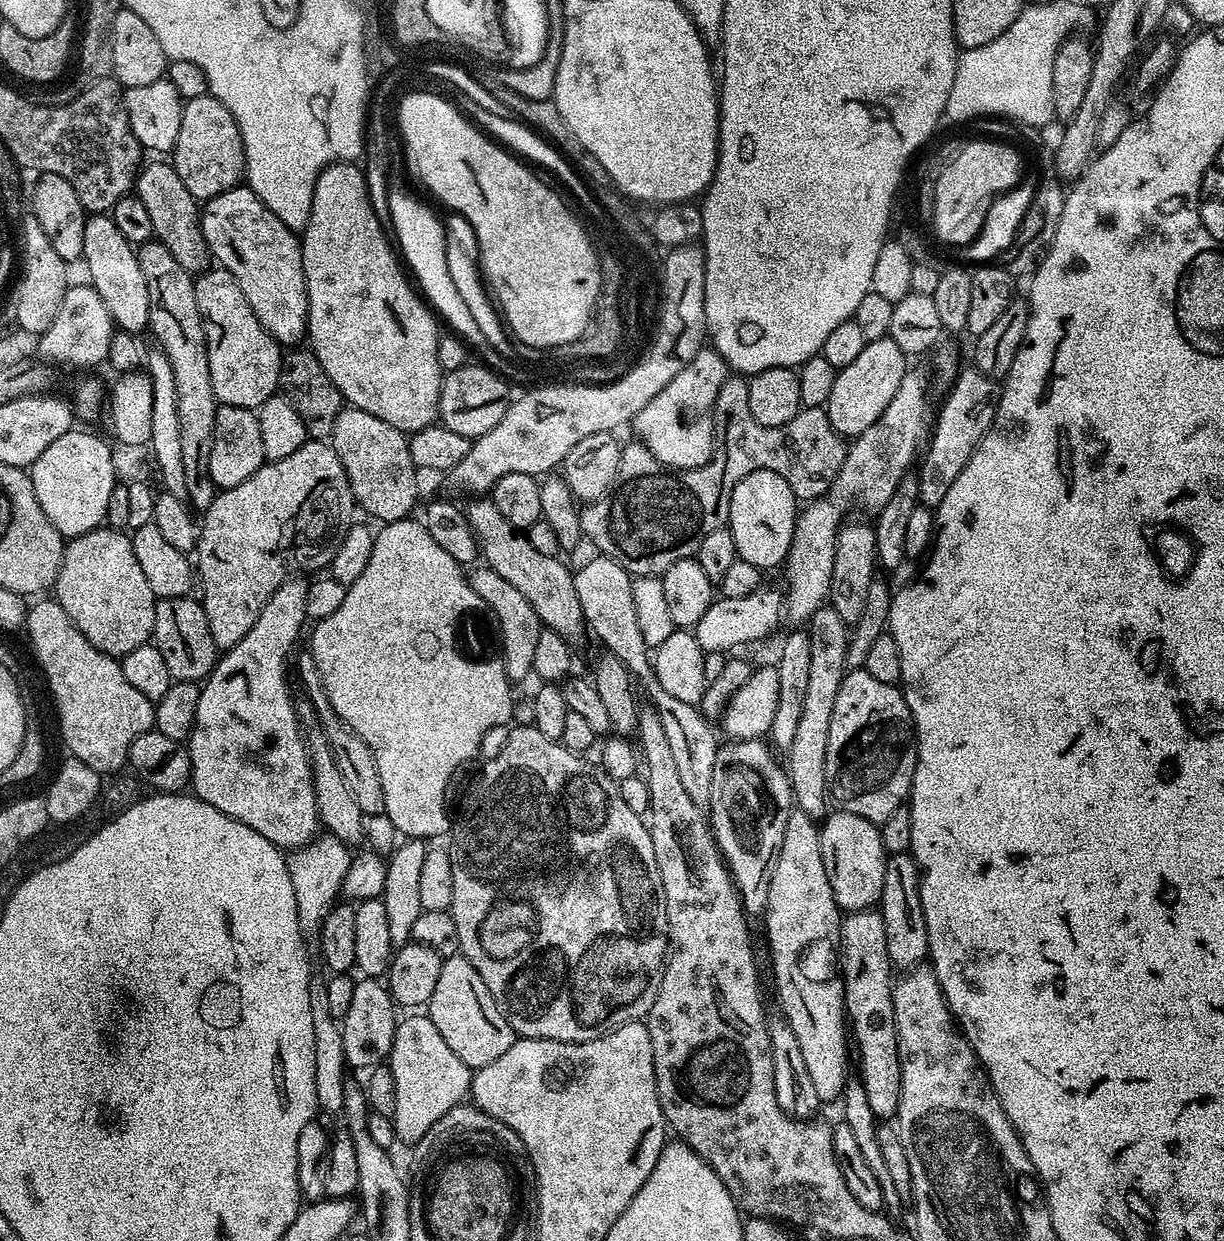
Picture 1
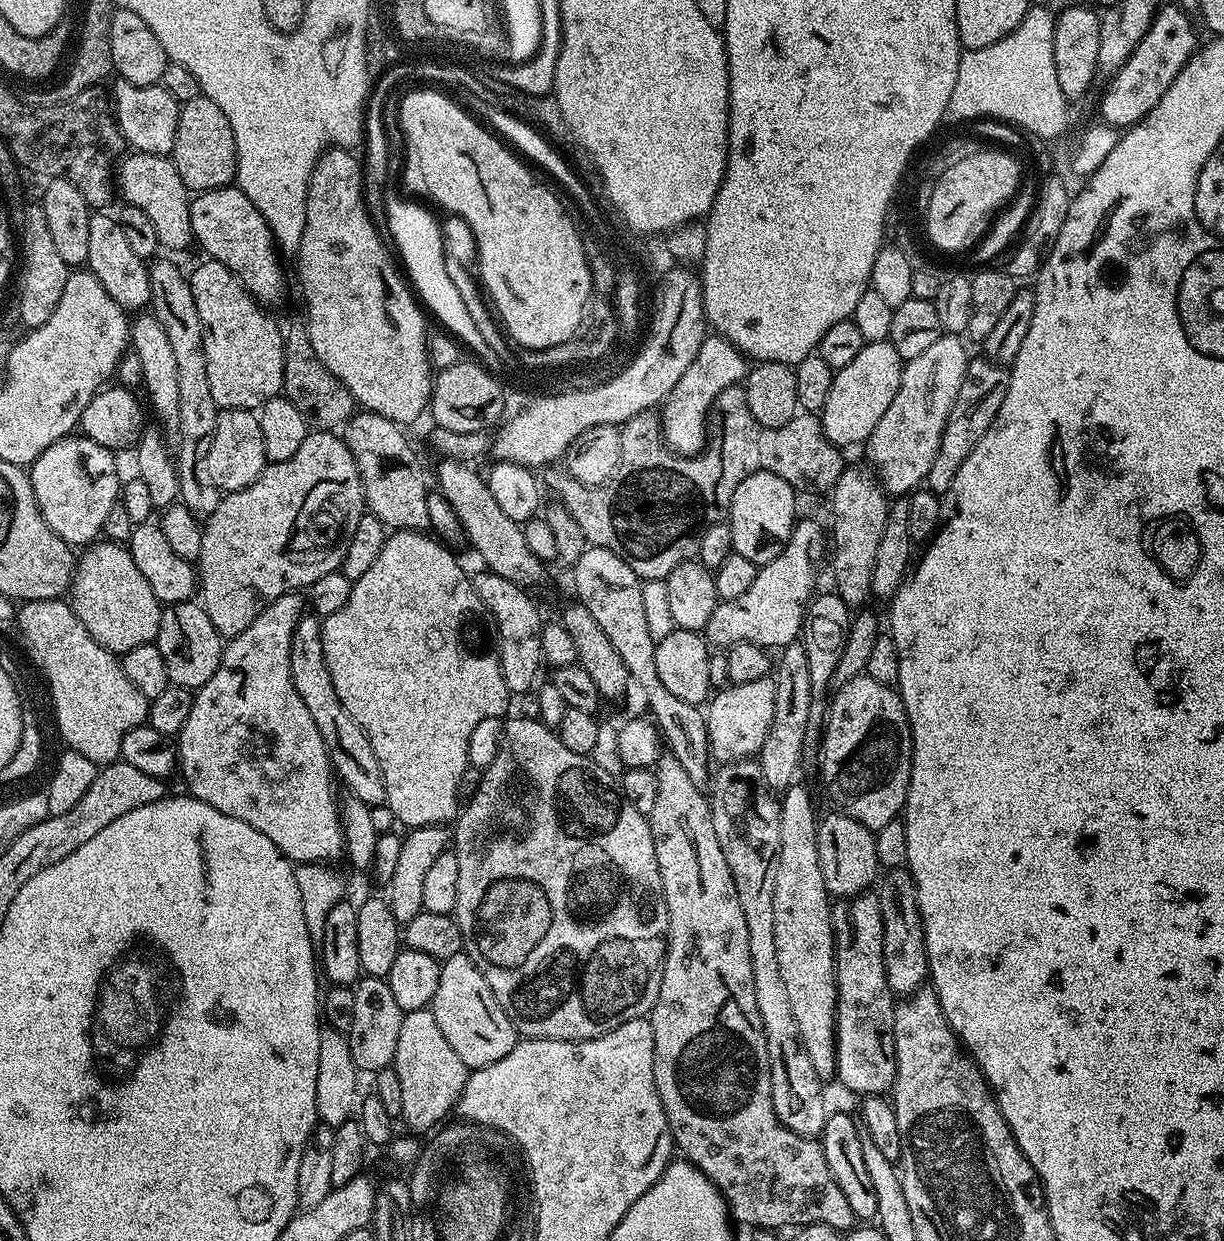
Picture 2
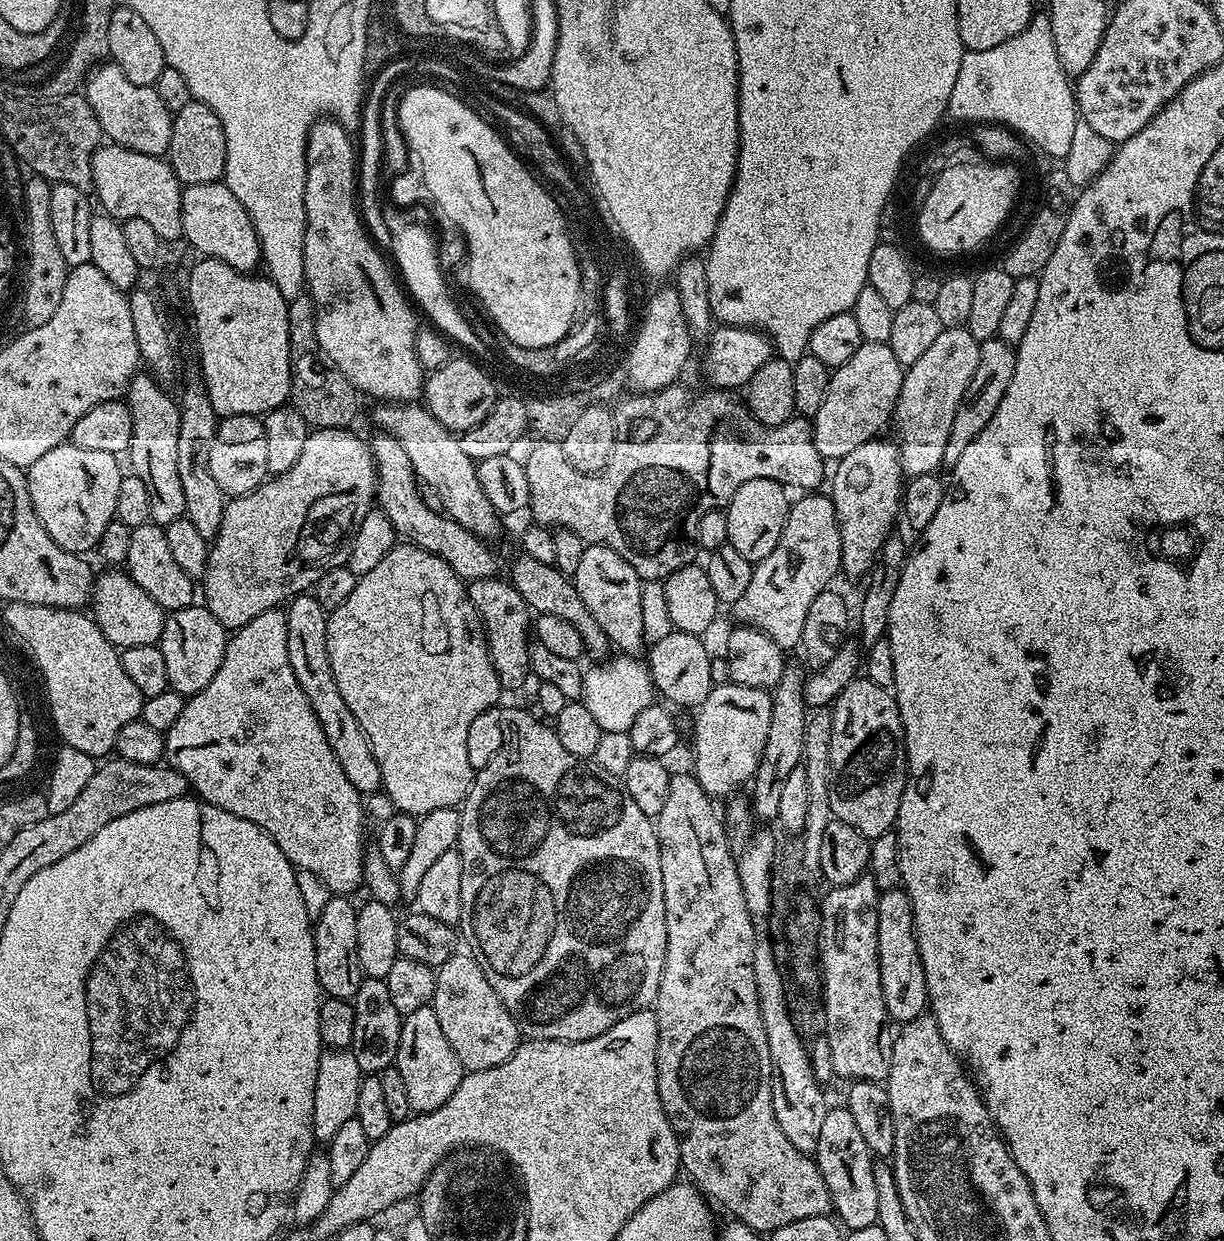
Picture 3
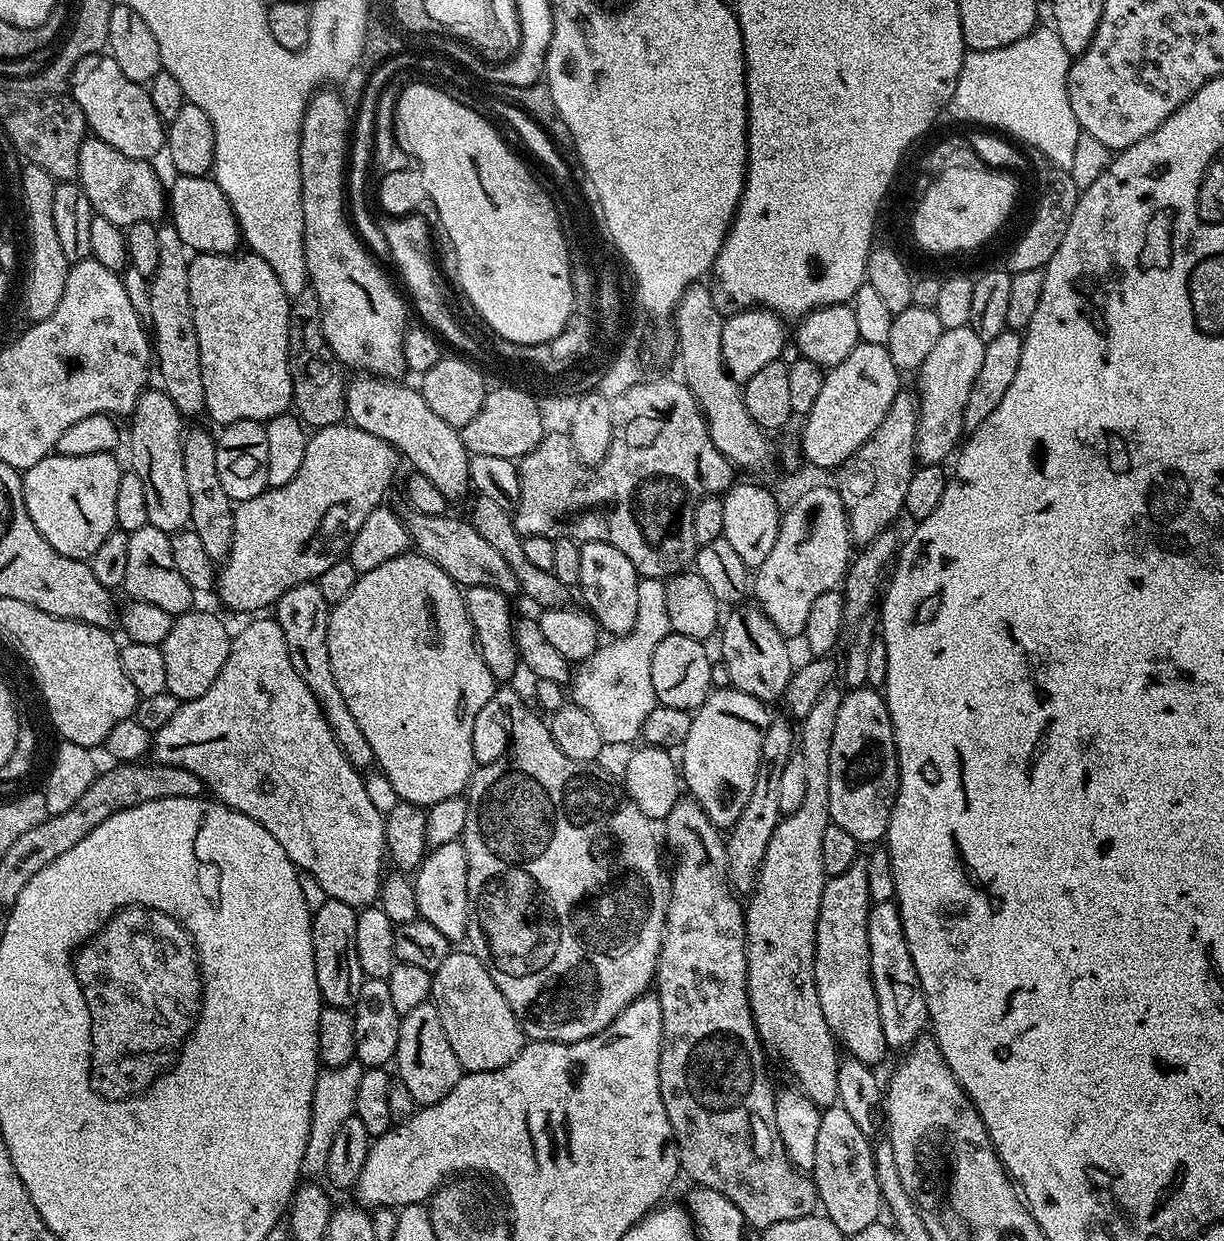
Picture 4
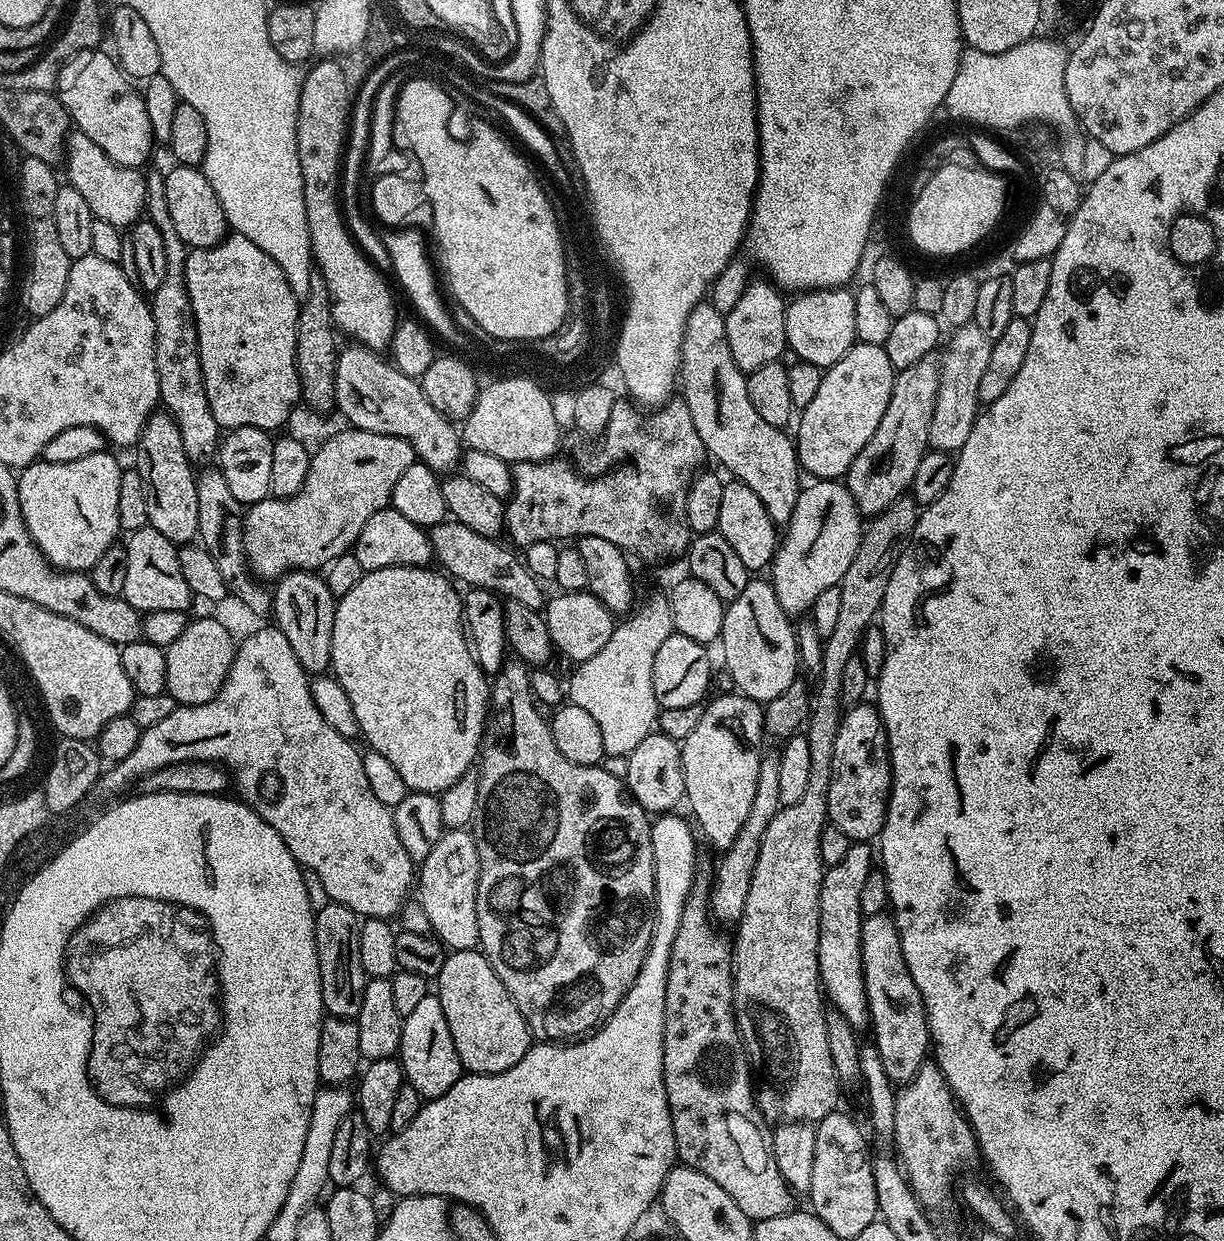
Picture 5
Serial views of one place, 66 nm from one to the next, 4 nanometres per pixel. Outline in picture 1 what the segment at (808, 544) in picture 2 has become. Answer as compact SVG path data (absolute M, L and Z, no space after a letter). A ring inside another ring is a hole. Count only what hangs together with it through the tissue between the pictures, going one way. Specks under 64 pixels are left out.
M762 586L754 594L746 594L746 598L726 598L720 596L713 599L710 610L706 610L706 614L702 614L702 618L695 626L695 634L698 638L698 646L702 646L702 650L706 652L720 651L728 654L733 650L740 650L743 644L752 644L755 640L764 640L776 627L780 624L780 616L782 620L782 613L785 611L786 604L774 589L768 586Z

